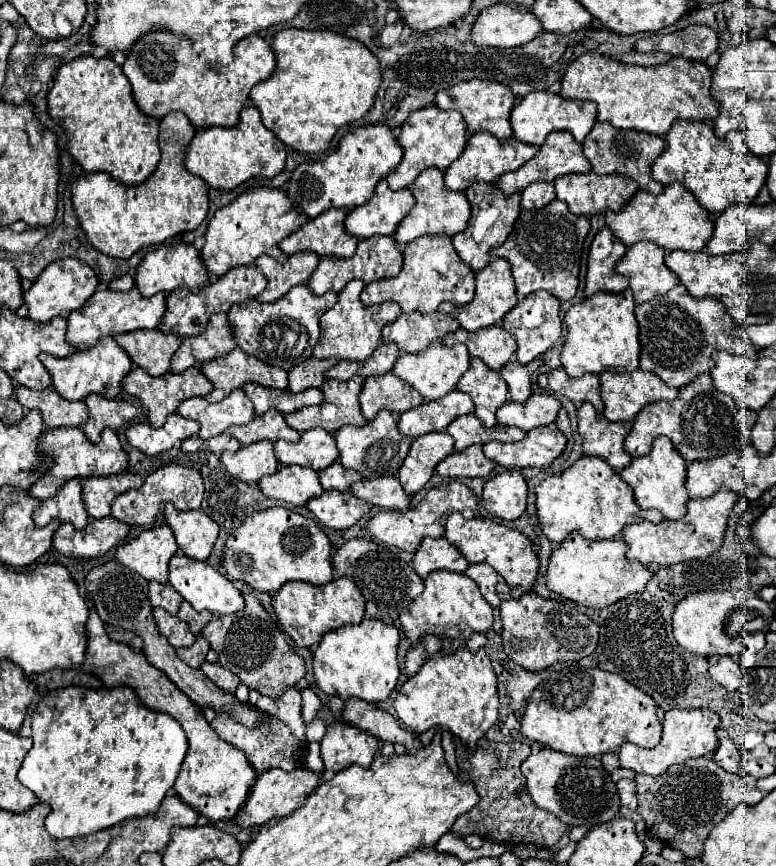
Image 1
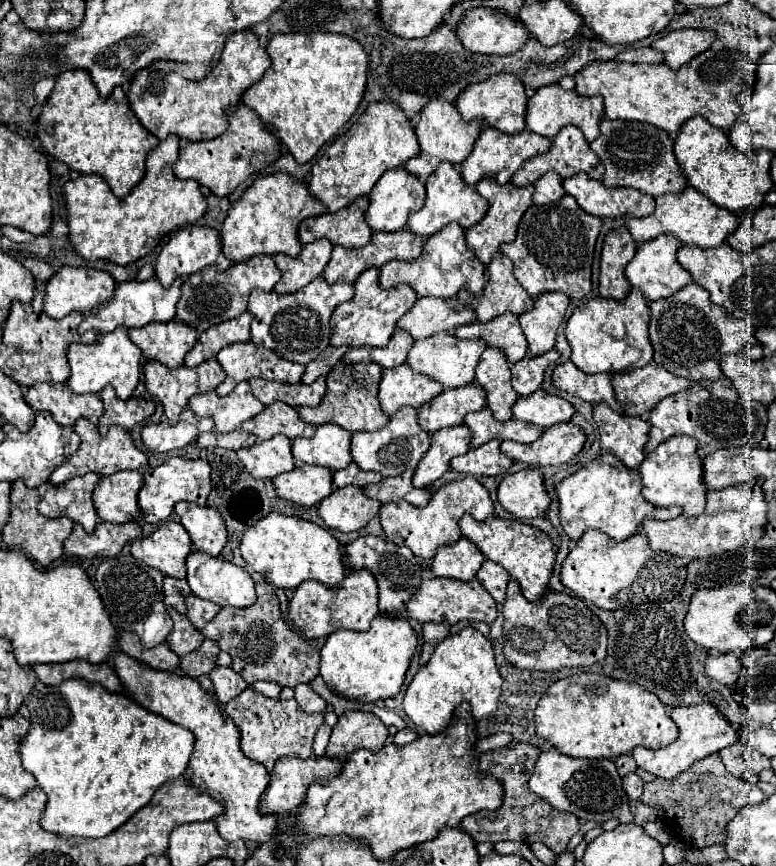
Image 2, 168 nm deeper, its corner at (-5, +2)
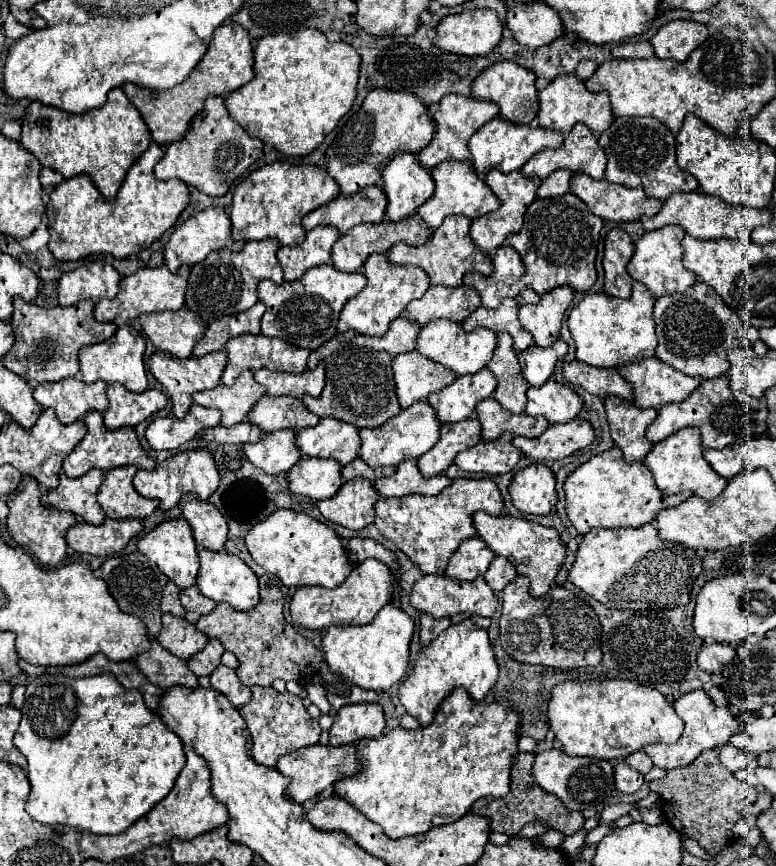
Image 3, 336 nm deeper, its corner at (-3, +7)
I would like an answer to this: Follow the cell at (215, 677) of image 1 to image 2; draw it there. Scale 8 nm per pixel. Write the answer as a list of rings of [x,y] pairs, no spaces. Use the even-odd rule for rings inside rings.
[[[216,666],[210,672],[210,680],[214,684],[214,694],[222,704],[236,698],[248,686],[246,680],[238,672],[234,672],[230,666]]]

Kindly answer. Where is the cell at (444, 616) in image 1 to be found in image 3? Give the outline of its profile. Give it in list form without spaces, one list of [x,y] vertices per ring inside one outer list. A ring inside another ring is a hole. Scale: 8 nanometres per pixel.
[[[424,575],[422,579],[418,579],[414,583],[414,589],[410,593],[410,603],[418,611],[426,611],[436,619],[452,617],[456,613],[474,613],[474,615],[482,615],[482,617],[492,617],[496,611],[498,599],[482,577],[478,577],[476,581],[458,581],[458,579],[450,579],[446,575]]]

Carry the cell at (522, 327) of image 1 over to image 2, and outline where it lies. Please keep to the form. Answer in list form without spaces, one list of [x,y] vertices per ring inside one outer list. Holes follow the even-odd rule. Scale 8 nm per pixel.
[[[562,292],[540,294],[534,300],[534,308],[518,316],[518,322],[528,340],[532,356],[542,356],[556,344],[556,330],[566,314],[570,300]]]

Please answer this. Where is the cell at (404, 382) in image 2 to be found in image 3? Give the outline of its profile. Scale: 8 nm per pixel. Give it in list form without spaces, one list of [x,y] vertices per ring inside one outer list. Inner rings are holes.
[[[410,351],[394,357],[394,381],[400,405],[406,409],[414,401],[426,401],[428,395],[448,387],[458,375],[446,365],[428,361],[428,357]]]

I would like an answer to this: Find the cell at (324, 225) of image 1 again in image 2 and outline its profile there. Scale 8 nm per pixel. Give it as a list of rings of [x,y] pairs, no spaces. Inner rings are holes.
[[[356,198],[350,206],[338,212],[326,212],[322,216],[306,218],[298,228],[300,244],[310,244],[314,240],[326,238],[334,246],[344,248],[360,248],[370,242],[372,230],[364,220],[364,212],[368,208],[368,198]]]

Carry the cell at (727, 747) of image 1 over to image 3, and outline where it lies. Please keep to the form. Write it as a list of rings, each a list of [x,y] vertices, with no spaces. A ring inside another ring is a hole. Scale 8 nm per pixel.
[[[732,745],[720,747],[718,757],[720,757],[722,765],[724,765],[728,771],[732,771],[732,773],[738,771],[738,769],[742,769],[742,767],[746,767],[746,765],[748,765],[748,759],[750,759],[742,749],[736,749],[736,747],[732,747]]]

